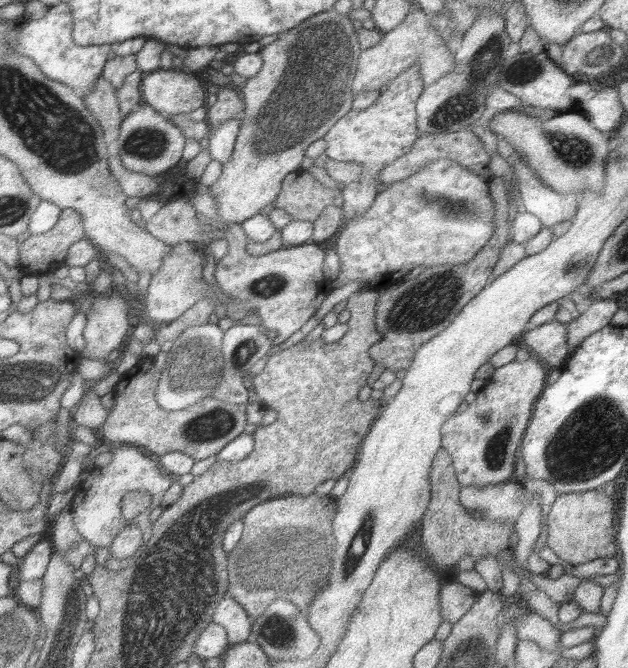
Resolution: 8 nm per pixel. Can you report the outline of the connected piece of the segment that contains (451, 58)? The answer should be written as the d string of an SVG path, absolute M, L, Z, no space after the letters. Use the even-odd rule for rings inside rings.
M409 12L405 20L395 26L391 32L383 36L383 40L377 46L371 46L367 50L361 50L359 62L357 62L357 72L351 84L351 92L359 94L365 90L377 90L381 86L391 84L401 72L405 72L413 62L419 64L419 74L423 76L423 84L431 84L437 78L445 76L445 72L453 70L455 66L455 54L453 48L445 46L439 36L429 28L429 16L425 12Z

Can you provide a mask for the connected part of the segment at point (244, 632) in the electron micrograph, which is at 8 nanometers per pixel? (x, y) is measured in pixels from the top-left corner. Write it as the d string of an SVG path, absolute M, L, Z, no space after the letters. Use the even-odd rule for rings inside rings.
M223 596L211 614L211 624L219 624L227 632L229 646L241 644L249 638L251 620L247 610L231 596Z

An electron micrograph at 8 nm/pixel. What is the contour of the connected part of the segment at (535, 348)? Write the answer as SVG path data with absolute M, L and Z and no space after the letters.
M551 320L535 330L525 330L523 344L531 354L541 360L541 364L545 364L549 370L555 370L561 366L561 360L569 354L567 324Z

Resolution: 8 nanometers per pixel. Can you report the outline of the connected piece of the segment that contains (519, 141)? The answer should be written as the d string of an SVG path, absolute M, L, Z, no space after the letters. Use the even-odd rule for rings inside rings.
M513 110L513 112L503 112L499 116L493 116L489 128L499 138L507 140L513 150L519 150L521 154L527 154L527 164L539 174L541 182L547 184L549 188L553 188L557 192L577 190L577 196L579 196L579 192L583 192L583 188L593 188L593 190L603 188L605 160L607 160L607 154L611 152L607 148L609 138L605 138L605 134L601 130L597 130L585 116L573 114L573 112L567 110L567 114L559 114L559 116L553 116L553 118L545 120L545 122L539 122L537 118L531 118L531 114L525 116L525 114L519 114L517 110Z

